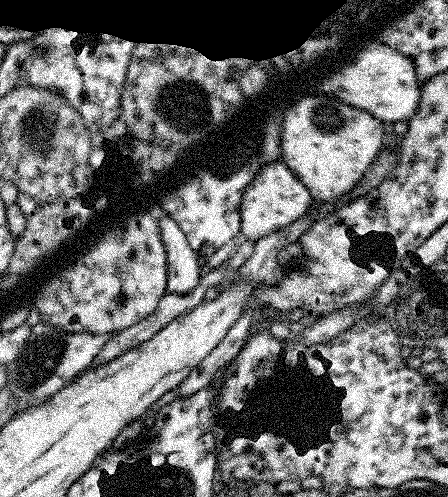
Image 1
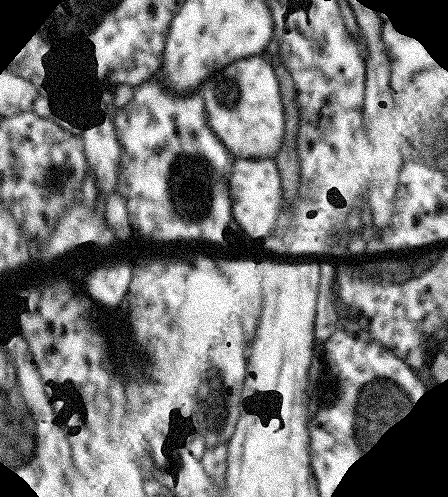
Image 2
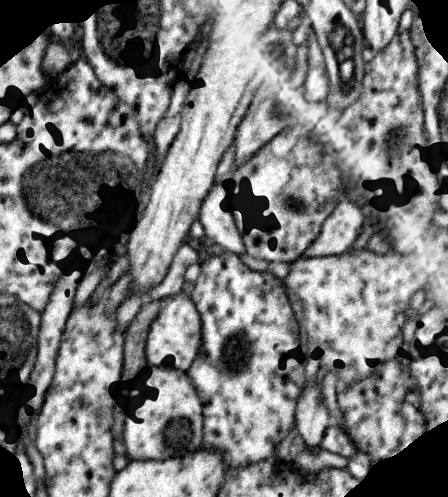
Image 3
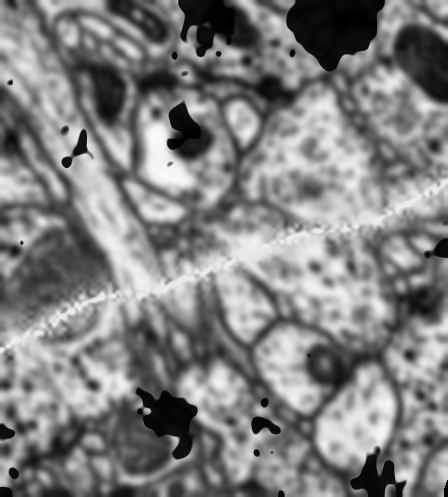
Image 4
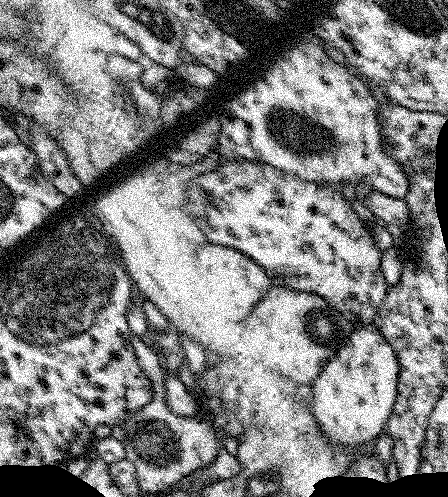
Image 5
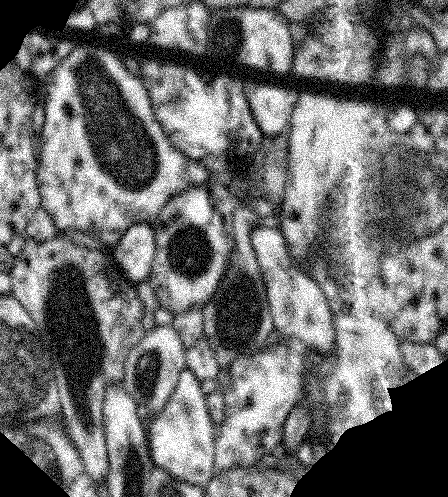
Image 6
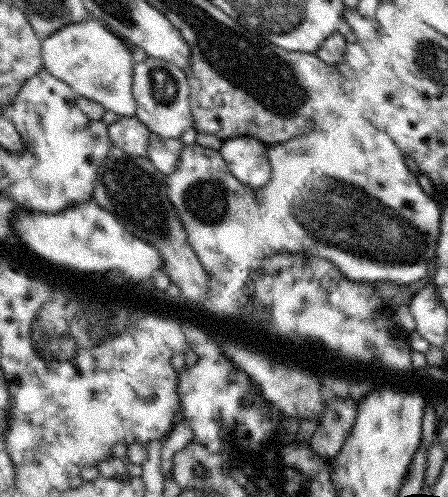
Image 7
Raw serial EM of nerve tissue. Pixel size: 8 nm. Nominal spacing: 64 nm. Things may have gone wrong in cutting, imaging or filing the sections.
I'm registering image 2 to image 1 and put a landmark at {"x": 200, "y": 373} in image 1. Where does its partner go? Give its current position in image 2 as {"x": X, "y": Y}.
{"x": 325, "y": 303}

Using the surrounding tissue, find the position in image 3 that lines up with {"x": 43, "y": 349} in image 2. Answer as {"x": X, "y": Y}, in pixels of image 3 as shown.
{"x": 413, "y": 159}

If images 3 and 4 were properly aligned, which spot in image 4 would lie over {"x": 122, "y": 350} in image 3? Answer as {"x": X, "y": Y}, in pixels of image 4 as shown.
{"x": 221, "y": 356}

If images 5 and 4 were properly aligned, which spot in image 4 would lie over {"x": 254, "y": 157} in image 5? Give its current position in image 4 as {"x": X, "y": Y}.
{"x": 260, "y": 203}

